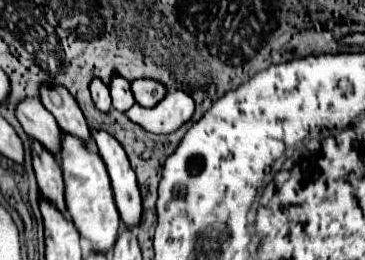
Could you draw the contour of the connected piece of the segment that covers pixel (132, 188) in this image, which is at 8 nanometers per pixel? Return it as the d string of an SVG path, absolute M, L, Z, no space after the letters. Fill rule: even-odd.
M94 130L92 134L106 164L120 218L126 226L138 226L142 220L142 196L128 156L122 150L120 142L116 142L116 138L106 134L104 130Z

